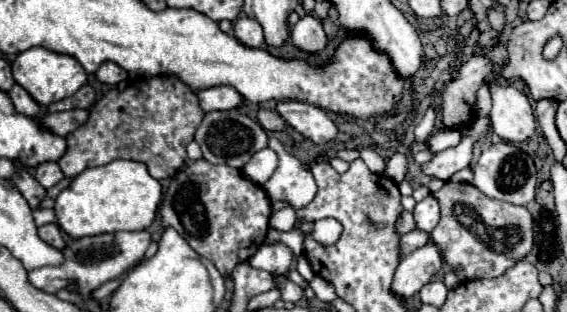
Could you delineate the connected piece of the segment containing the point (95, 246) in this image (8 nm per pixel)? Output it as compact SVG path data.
M117 232L117 234L101 234L101 236L91 236L91 238L81 238L75 240L67 246L67 262L61 266L45 266L27 272L29 282L43 290L55 294L57 290L65 288L67 282L77 282L77 290L83 294L93 292L97 286L121 276L123 272L131 270L139 260L143 260L143 254L147 246L151 244L149 232Z

